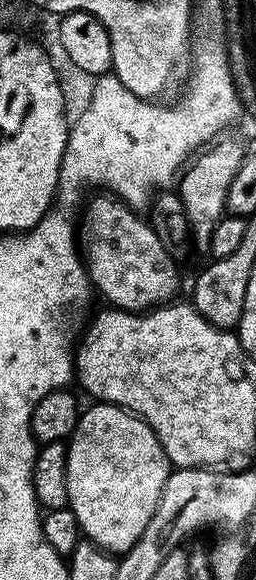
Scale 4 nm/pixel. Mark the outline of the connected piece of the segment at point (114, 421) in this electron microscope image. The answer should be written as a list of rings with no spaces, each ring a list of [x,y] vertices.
[[[91,405],[95,406],[80,413],[75,433],[67,442],[67,504],[90,541],[122,556],[149,528],[173,467],[147,422],[121,406]]]

